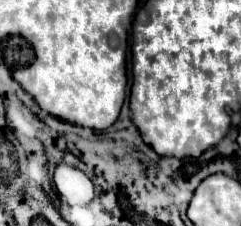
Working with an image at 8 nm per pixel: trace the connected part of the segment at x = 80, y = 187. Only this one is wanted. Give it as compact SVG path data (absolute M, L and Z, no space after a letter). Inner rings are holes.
M60 163L54 171L54 187L60 195L62 201L68 205L78 205L78 203L88 203L92 199L94 187L92 181L78 169Z

